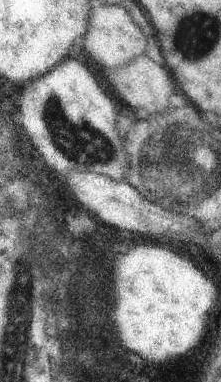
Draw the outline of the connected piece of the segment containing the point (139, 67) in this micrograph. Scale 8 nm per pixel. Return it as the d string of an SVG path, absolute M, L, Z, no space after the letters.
M146 54L135 57L133 61L121 65L119 69L109 69L109 83L115 87L117 95L125 101L125 107L129 107L129 113L133 113L138 109L144 109L147 113L163 113L169 108L169 99L171 95L176 93L178 89L173 81L173 77L169 75L170 71L165 69L163 65L159 65Z

